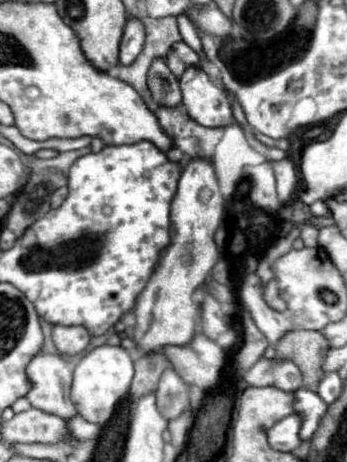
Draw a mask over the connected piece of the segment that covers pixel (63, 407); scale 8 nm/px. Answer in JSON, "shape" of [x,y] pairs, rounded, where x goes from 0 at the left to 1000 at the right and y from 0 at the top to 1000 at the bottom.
{"shape":[[[110,764],[75,794],[92,842],[75,855],[92,881],[202,911],[219,885],[202,868],[207,794],[173,768]]]}

